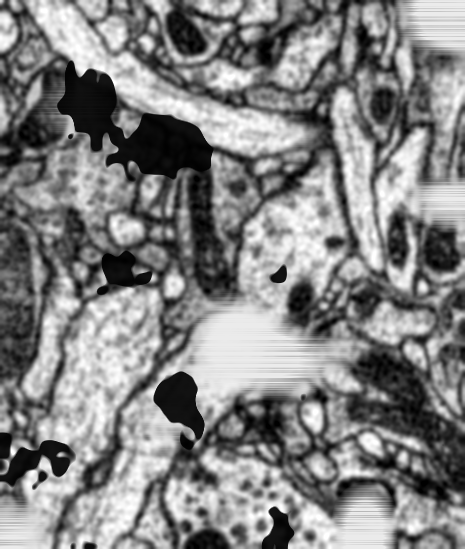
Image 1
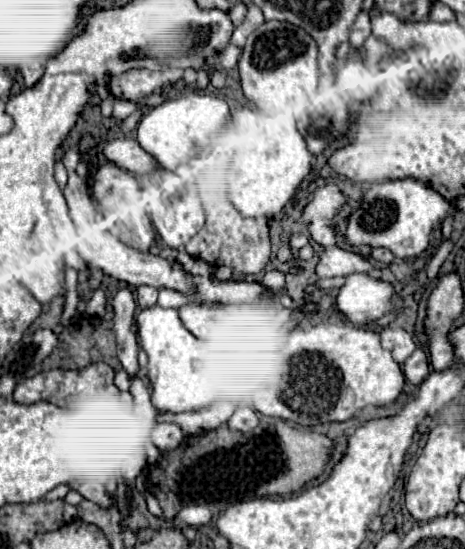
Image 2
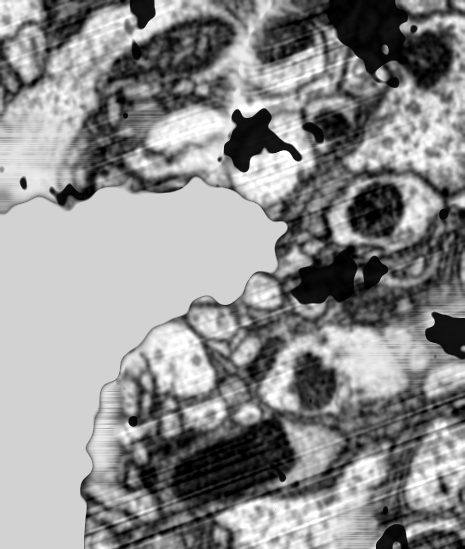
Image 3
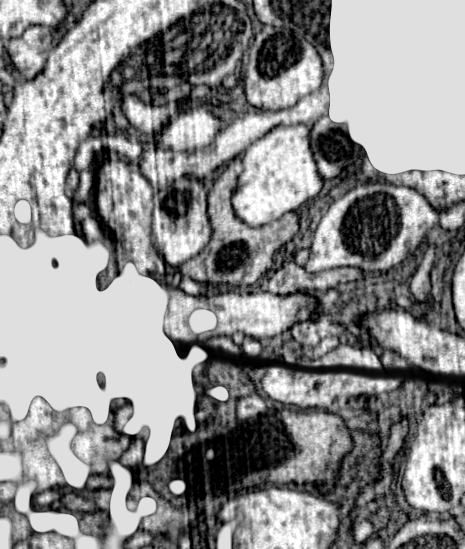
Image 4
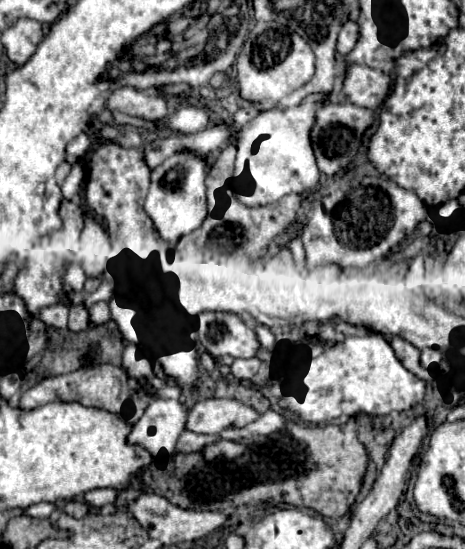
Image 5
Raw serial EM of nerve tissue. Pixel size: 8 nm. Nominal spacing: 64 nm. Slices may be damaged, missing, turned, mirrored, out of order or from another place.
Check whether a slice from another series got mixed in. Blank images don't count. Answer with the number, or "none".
1

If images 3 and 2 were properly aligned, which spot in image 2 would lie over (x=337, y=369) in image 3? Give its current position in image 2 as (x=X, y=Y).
(x=339, y=374)

